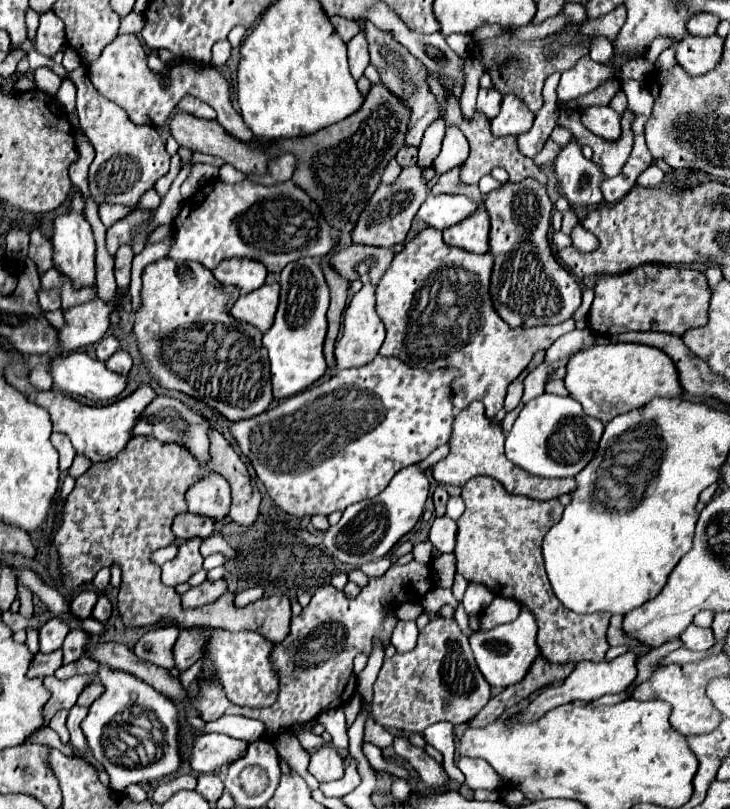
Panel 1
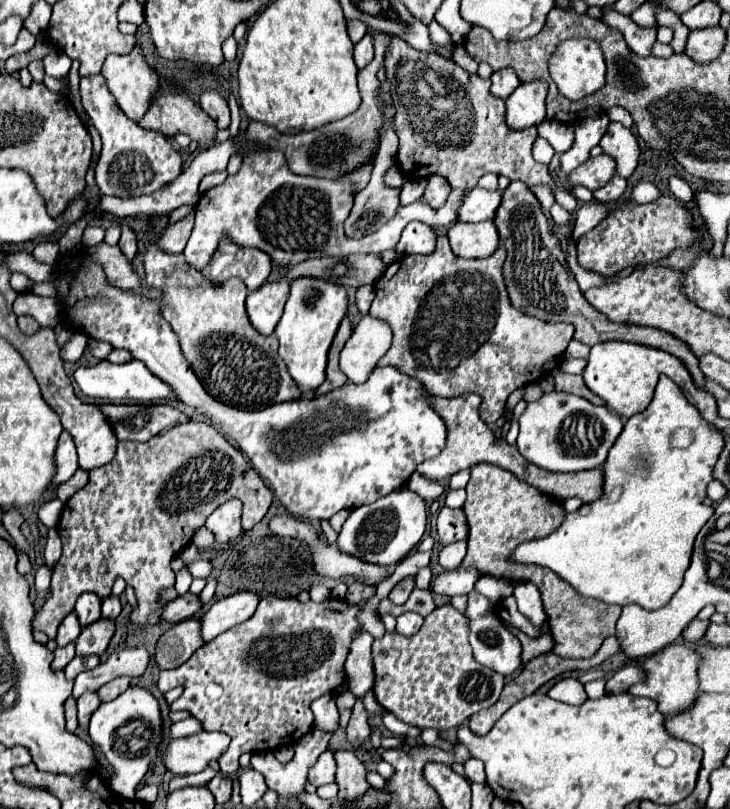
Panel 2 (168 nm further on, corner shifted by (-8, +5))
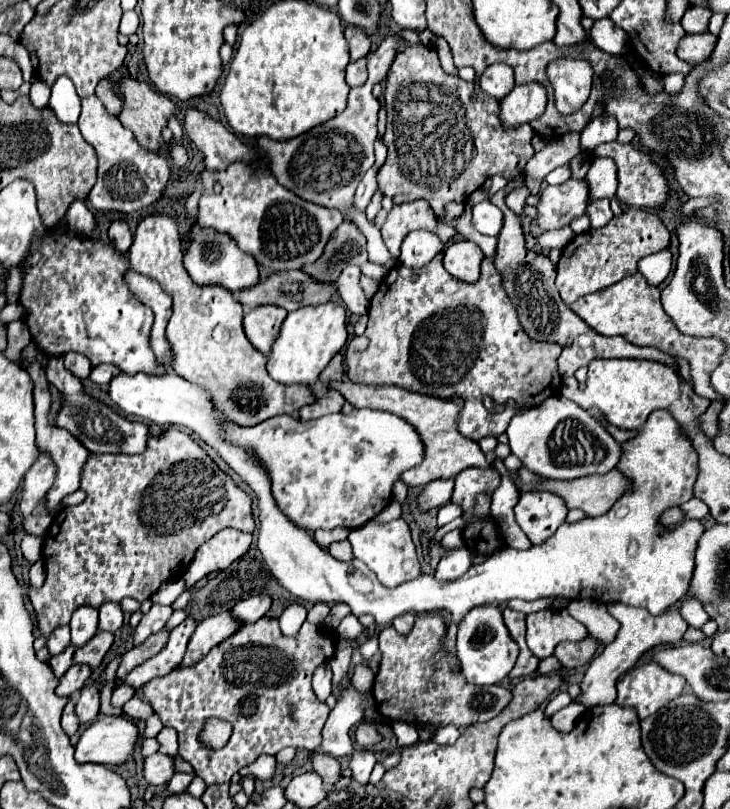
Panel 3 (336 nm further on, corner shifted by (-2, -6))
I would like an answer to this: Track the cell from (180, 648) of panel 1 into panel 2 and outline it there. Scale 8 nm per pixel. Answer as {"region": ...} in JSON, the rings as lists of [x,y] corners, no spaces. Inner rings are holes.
{"region":[[[238,591],[236,595],[218,599],[202,615],[202,639],[208,643],[220,633],[250,619],[258,607],[260,597],[254,591]]]}

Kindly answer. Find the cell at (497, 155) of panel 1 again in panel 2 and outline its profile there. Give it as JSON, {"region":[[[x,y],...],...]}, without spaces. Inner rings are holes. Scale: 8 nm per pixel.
{"region":[[[392,37],[392,45],[386,53],[386,77],[390,81],[392,107],[396,109],[394,129],[398,135],[398,167],[408,173],[408,179],[420,179],[430,175],[442,175],[452,187],[476,187],[478,179],[486,173],[504,175],[510,181],[520,179],[526,185],[546,183],[554,187],[554,181],[548,173],[546,165],[540,165],[532,159],[532,143],[536,141],[536,127],[528,127],[522,131],[514,131],[504,121],[504,101],[490,93],[490,81],[478,75],[468,75],[462,69],[462,87],[454,77],[456,63],[438,53],[424,53],[412,49],[400,37]]]}

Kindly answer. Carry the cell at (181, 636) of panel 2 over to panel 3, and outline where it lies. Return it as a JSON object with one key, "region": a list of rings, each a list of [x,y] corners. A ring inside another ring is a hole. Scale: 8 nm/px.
{"region":[[[228,612],[202,620],[188,642],[180,668],[200,662],[206,656],[206,652],[210,652],[210,648],[214,648],[216,644],[220,644],[222,640],[232,636],[236,630],[238,630],[238,624],[234,624],[234,618]]]}

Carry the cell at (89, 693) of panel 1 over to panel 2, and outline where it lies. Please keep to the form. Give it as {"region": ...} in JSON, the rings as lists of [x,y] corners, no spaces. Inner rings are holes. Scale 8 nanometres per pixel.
{"region":[[[116,677],[116,679],[112,679],[110,683],[106,683],[106,685],[102,685],[98,689],[98,697],[102,701],[112,701],[112,699],[116,699],[120,693],[124,693],[130,687],[130,681],[132,681],[130,677]]]}

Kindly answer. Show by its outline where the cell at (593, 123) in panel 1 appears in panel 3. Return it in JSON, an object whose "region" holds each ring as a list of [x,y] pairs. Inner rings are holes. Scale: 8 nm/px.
{"region":[[[594,158],[586,182],[590,184],[590,200],[614,198],[618,190],[616,162],[612,158]]]}

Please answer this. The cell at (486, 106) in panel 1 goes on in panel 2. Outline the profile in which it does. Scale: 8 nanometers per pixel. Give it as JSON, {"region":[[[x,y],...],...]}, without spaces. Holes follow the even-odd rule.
{"region":[[[508,67],[508,69],[500,69],[500,71],[494,71],[492,77],[492,93],[506,99],[518,85],[520,85],[520,79],[518,75]]]}

